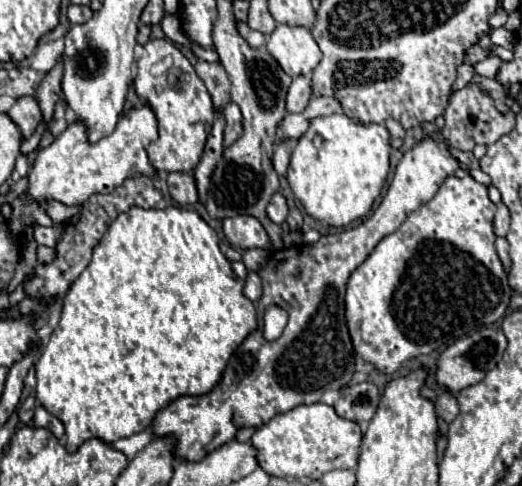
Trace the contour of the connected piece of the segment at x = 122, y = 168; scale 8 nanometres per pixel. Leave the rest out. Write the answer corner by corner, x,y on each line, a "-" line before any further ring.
137,105
121,115
115,131
97,143
89,141
83,121
73,121
55,137
55,141
39,151
29,173
29,189
25,201
57,199
65,205
81,205
93,193
111,193
119,183
137,175
155,175
145,151
145,143
157,139
157,119
149,105

